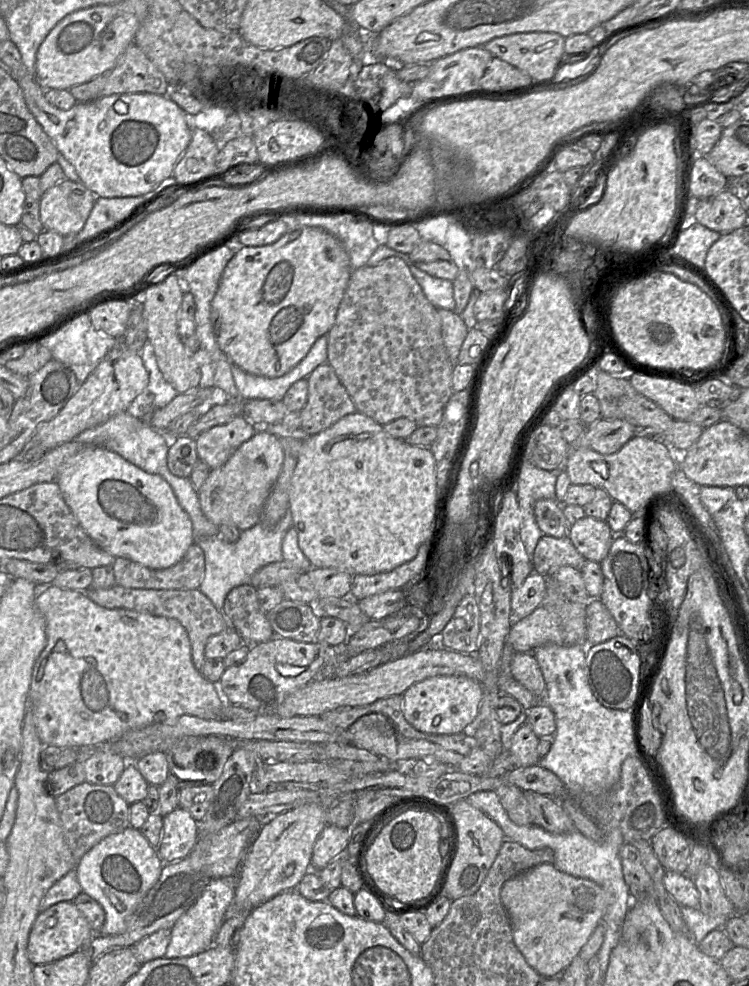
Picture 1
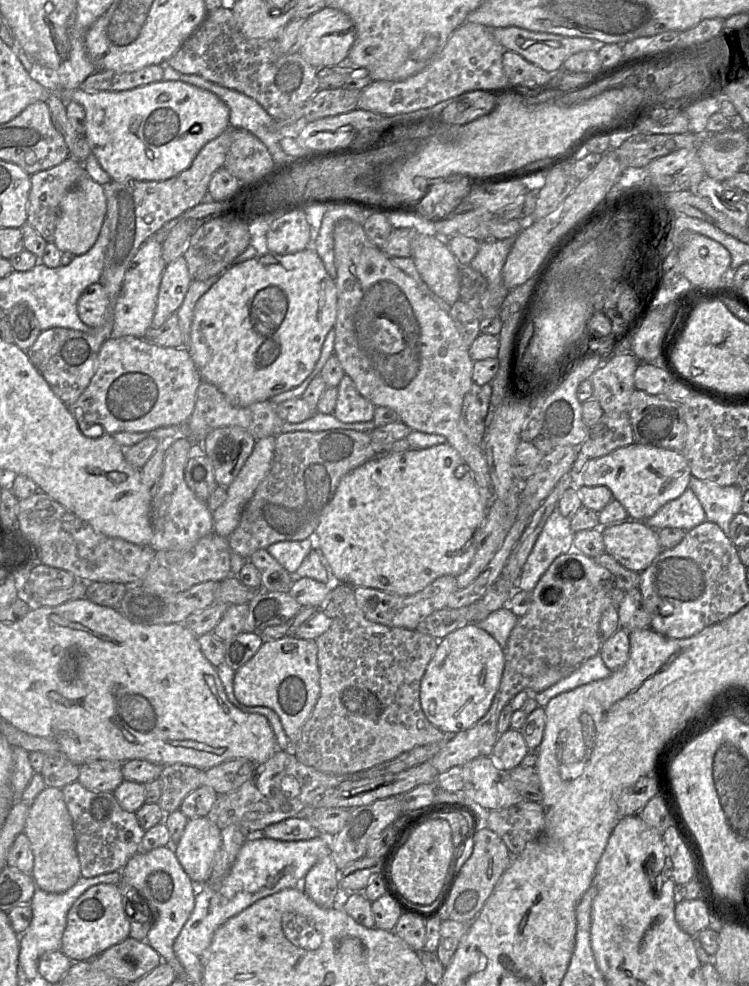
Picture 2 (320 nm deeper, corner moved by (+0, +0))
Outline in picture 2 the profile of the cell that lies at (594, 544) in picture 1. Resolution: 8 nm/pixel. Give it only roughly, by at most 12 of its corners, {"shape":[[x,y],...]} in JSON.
{"shape":[[627,519],[601,529],[605,553],[641,573],[663,550],[657,530]]}

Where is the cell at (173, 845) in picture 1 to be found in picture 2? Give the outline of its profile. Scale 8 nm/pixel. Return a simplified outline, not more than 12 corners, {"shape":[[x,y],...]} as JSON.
{"shape":[[211,816],[188,819],[173,845],[196,884],[209,881],[221,846]]}

